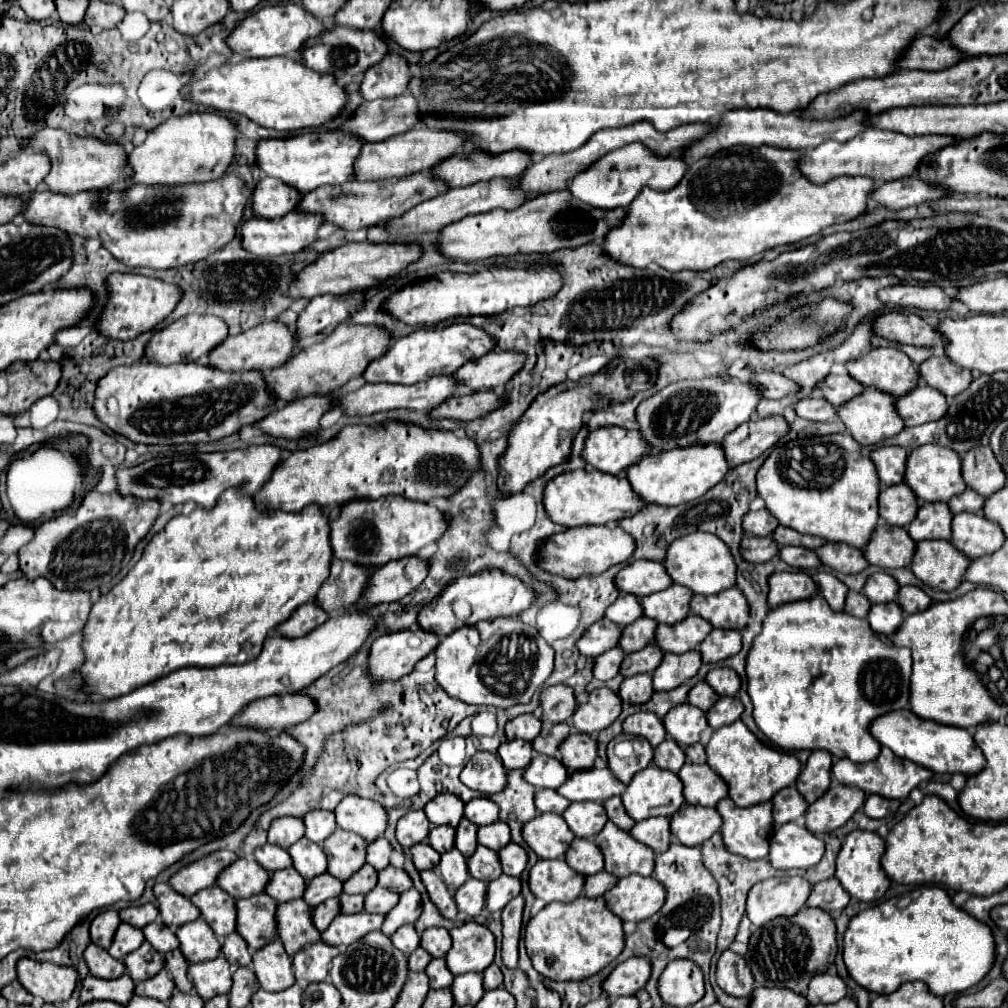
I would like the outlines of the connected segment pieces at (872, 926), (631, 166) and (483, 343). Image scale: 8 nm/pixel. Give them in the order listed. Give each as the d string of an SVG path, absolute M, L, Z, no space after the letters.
M919 887L911 891L911 905L905 909L897 907L895 899L883 901L855 915L843 937L843 959L849 975L865 989L881 995L895 993L907 981L925 981L937 995L961 993L981 983L995 965L995 937L987 923L971 917L967 911L957 907L949 893L941 887Z
M633 143L627 147L621 147L617 151L607 153L597 163L593 163L587 171L579 173L571 181L571 193L575 199L599 207L599 209L617 209L627 207L633 203L633 199L641 193L643 187L651 187L655 191L669 191L673 189L681 177L685 175L687 163L681 155L665 155L661 157L653 149L649 149L643 143Z
M455 323L445 329L419 329L413 331L411 335L395 339L391 349L365 369L363 377L369 383L387 381L387 383L413 385L437 375L453 375L461 365L465 365L465 361L483 357L495 347L497 347L497 339L489 335L485 329L479 329L471 323Z

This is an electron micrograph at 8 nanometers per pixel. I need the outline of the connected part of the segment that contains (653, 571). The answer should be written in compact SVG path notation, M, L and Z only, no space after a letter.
M633 561L617 573L615 581L621 593L633 593L637 597L645 597L673 585L673 579L665 573L665 565L657 561Z

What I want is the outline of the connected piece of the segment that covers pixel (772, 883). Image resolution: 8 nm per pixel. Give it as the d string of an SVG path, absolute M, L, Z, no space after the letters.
M773 877L753 885L747 897L747 917L761 927L773 917L791 917L807 907L811 883L805 877Z

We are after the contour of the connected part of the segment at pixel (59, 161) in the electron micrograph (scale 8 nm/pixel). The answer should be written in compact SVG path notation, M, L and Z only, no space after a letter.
M43 129L33 133L29 143L33 151L45 151L51 157L51 173L45 177L53 193L75 195L81 191L101 191L115 183L125 183L133 177L133 167L127 161L127 151L121 143L101 141L95 137L77 137L61 129Z

